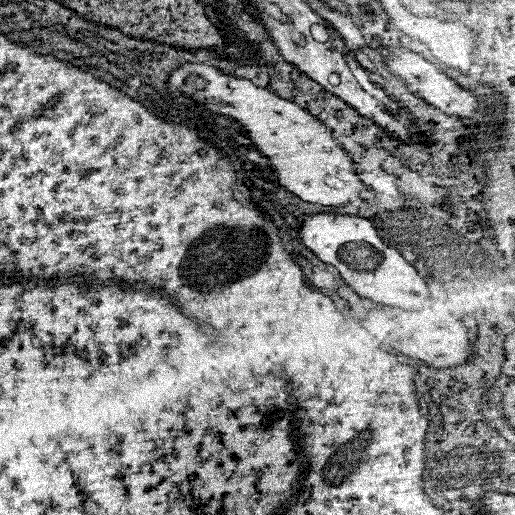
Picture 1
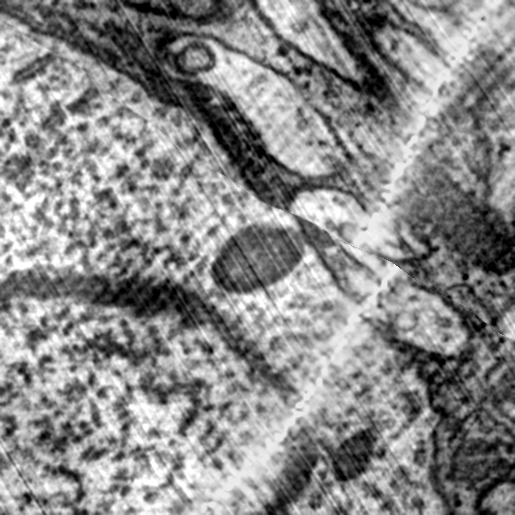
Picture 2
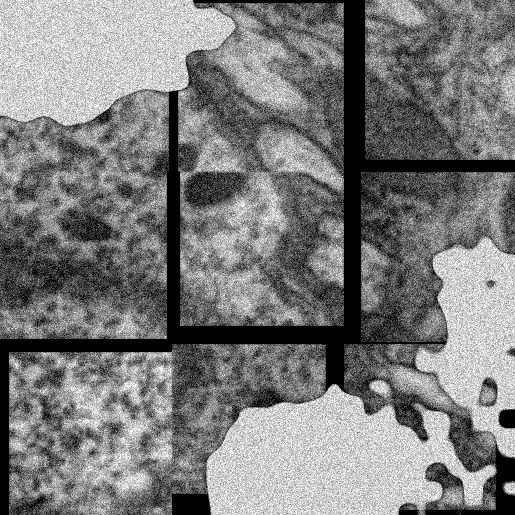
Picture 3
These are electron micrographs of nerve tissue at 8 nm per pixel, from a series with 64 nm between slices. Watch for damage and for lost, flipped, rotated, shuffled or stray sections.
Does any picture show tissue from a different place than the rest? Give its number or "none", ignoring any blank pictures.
none

